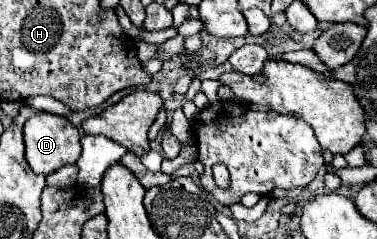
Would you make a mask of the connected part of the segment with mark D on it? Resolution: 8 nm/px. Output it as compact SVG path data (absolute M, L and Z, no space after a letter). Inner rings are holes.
M35 113L31 119L27 119L23 127L23 137L25 137L25 159L29 167L39 175L49 175L65 165L73 165L81 155L81 143L79 143L81 135L77 127L73 127L61 115Z

